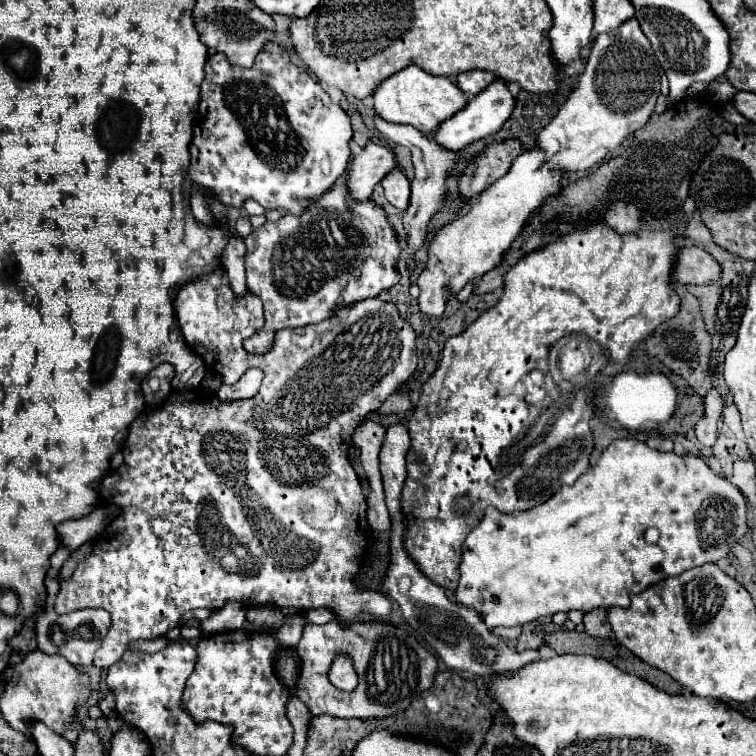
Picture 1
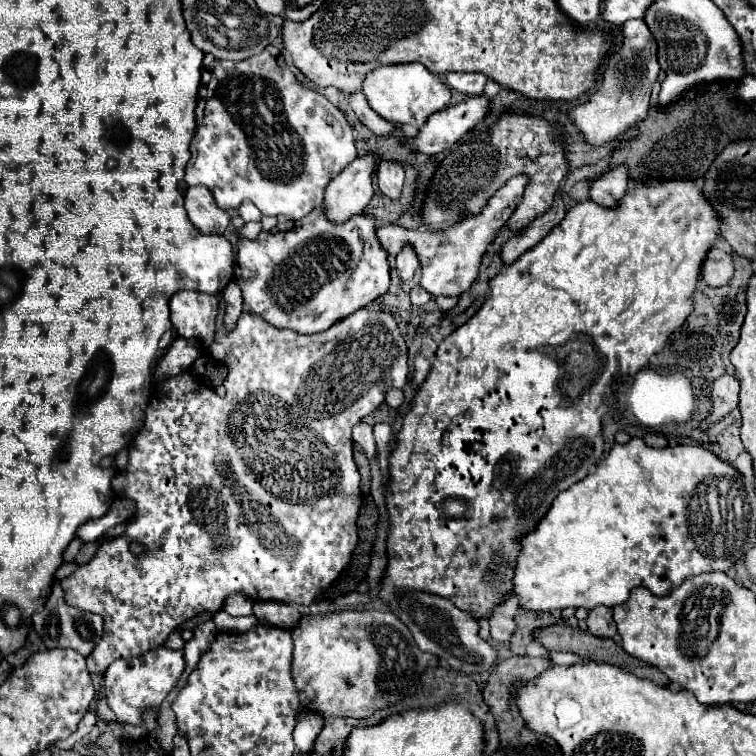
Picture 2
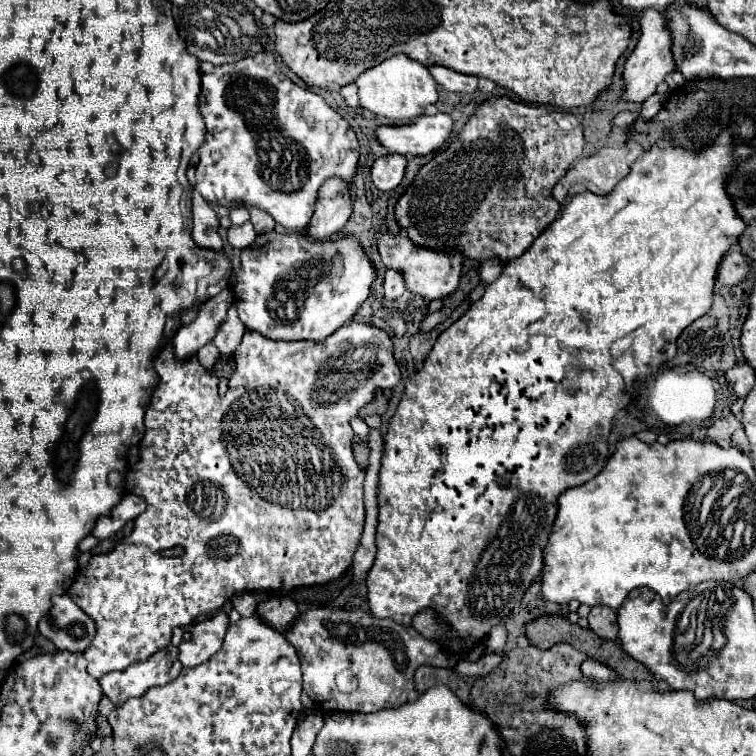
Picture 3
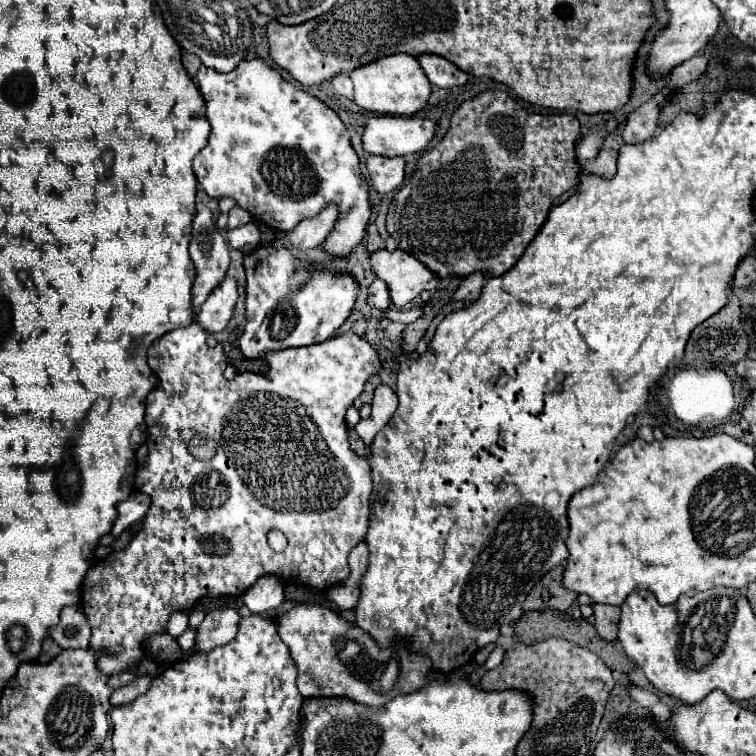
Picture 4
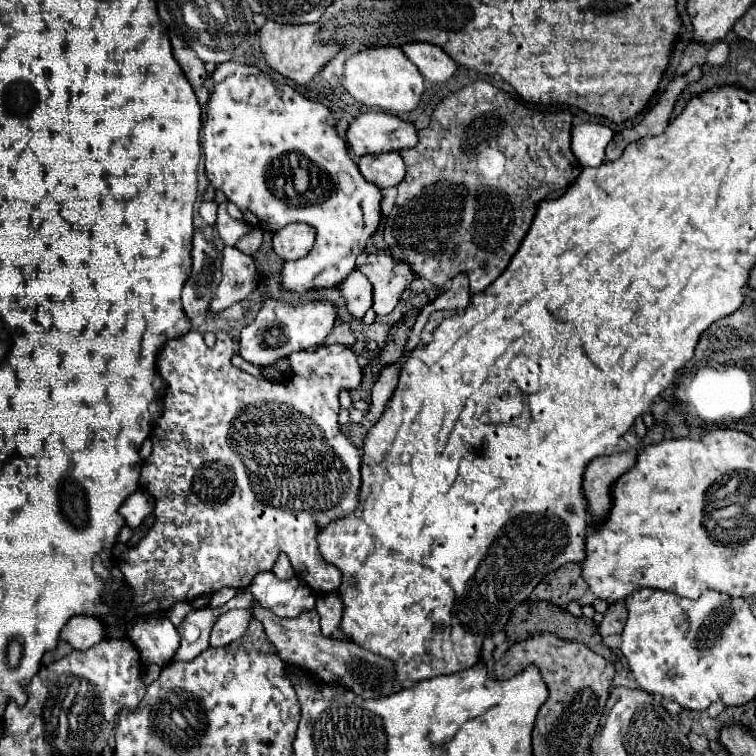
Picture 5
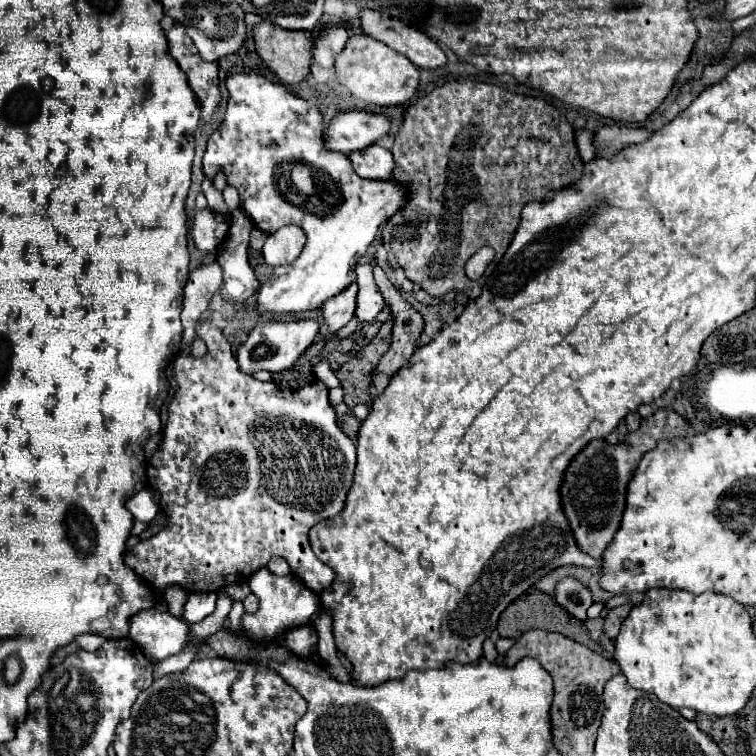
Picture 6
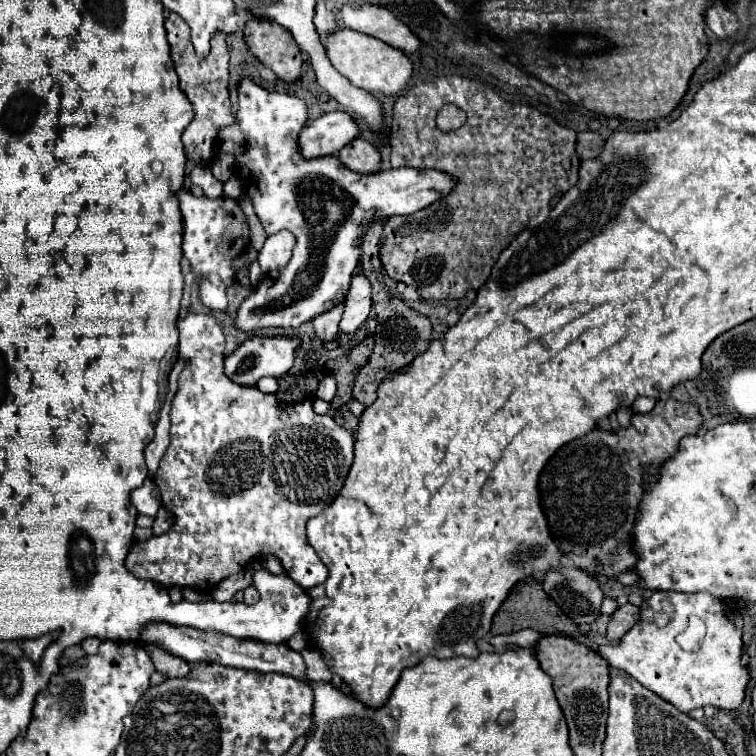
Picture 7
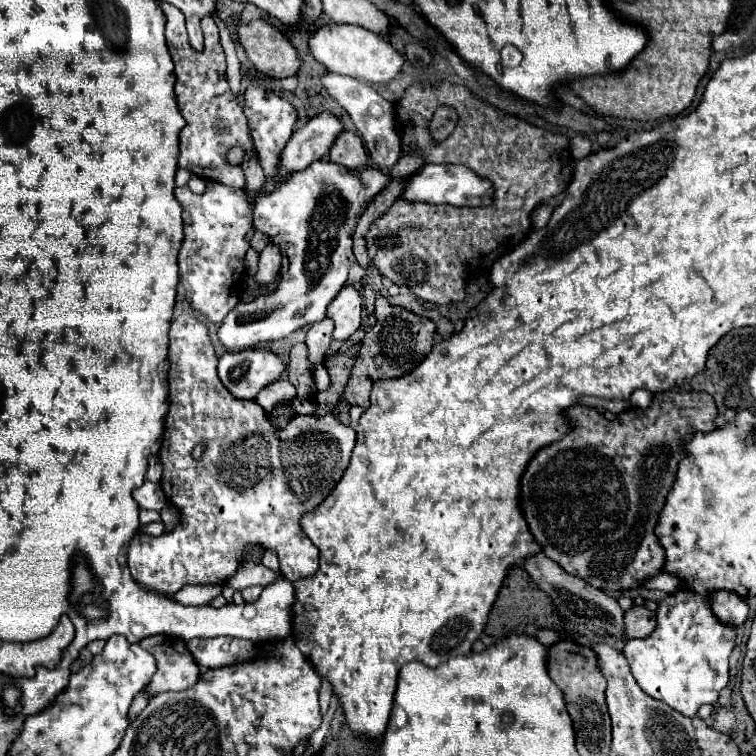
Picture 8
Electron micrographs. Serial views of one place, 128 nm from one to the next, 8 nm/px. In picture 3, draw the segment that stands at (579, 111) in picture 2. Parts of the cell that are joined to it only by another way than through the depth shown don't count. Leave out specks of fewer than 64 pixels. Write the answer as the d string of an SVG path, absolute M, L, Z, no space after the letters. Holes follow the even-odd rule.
M664 8L644 10L640 18L640 26L642 26L642 36L624 66L624 80L626 80L624 96L626 100L632 100L632 102L644 102L650 94L656 92L656 86L664 82L666 74L674 72L674 54L670 48L674 36L670 36L670 28L666 26L666 10Z

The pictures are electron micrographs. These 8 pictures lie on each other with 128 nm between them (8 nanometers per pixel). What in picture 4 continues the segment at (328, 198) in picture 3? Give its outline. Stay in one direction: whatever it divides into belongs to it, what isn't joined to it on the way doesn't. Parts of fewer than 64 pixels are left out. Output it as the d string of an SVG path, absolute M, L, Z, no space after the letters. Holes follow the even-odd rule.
M328 206L318 216L306 218L296 228L286 232L286 238L288 238L290 246L300 248L300 250L316 248L316 246L320 246L324 242L324 238L332 230L336 218L338 218L338 210L334 206Z

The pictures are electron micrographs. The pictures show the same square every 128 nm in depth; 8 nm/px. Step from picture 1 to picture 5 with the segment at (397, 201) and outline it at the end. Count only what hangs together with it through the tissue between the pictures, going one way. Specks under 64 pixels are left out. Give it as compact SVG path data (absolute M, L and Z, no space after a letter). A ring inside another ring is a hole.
M398 152L366 154L358 160L358 170L368 182L376 184L378 188L396 186L406 174L404 160Z

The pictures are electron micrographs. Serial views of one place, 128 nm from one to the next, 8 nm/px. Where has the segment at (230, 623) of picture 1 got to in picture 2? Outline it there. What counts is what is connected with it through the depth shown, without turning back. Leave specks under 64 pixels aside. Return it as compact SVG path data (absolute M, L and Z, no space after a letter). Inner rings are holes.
M232 594L226 598L224 610L232 616L252 616L252 606L254 606L254 602L248 596Z

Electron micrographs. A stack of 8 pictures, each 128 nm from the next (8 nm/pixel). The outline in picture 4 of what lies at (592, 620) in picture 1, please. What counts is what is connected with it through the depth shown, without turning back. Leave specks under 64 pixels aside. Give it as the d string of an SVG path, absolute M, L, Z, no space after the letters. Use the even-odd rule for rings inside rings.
M594 604L594 616L596 616L596 630L604 640L616 640L616 628L620 620L620 606L606 606L606 604Z

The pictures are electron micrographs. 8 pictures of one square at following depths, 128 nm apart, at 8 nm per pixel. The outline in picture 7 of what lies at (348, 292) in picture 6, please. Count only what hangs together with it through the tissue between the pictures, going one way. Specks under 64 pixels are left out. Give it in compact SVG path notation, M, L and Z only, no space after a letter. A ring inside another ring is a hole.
M342 304L334 306L330 312L324 312L324 314L316 316L316 318L312 320L314 330L316 330L316 336L318 336L322 342L332 342L332 340L336 340L340 316L342 316Z

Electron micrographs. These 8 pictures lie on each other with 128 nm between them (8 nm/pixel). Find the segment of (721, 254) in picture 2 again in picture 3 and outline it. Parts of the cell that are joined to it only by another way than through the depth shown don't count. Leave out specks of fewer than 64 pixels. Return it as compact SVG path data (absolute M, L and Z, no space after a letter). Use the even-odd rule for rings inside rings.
M734 246L722 260L720 270L718 270L718 282L722 286L736 286L740 284L750 272L750 264L746 256L742 254L742 248Z

